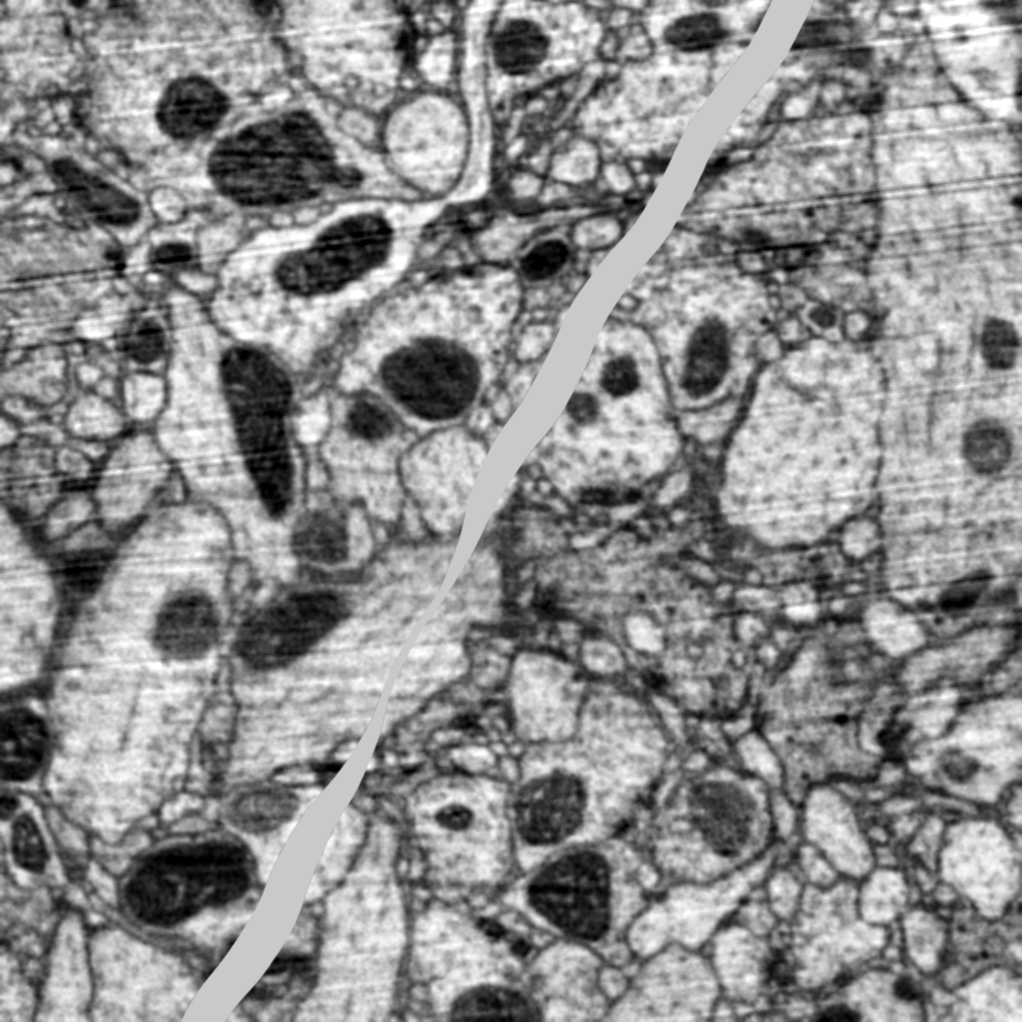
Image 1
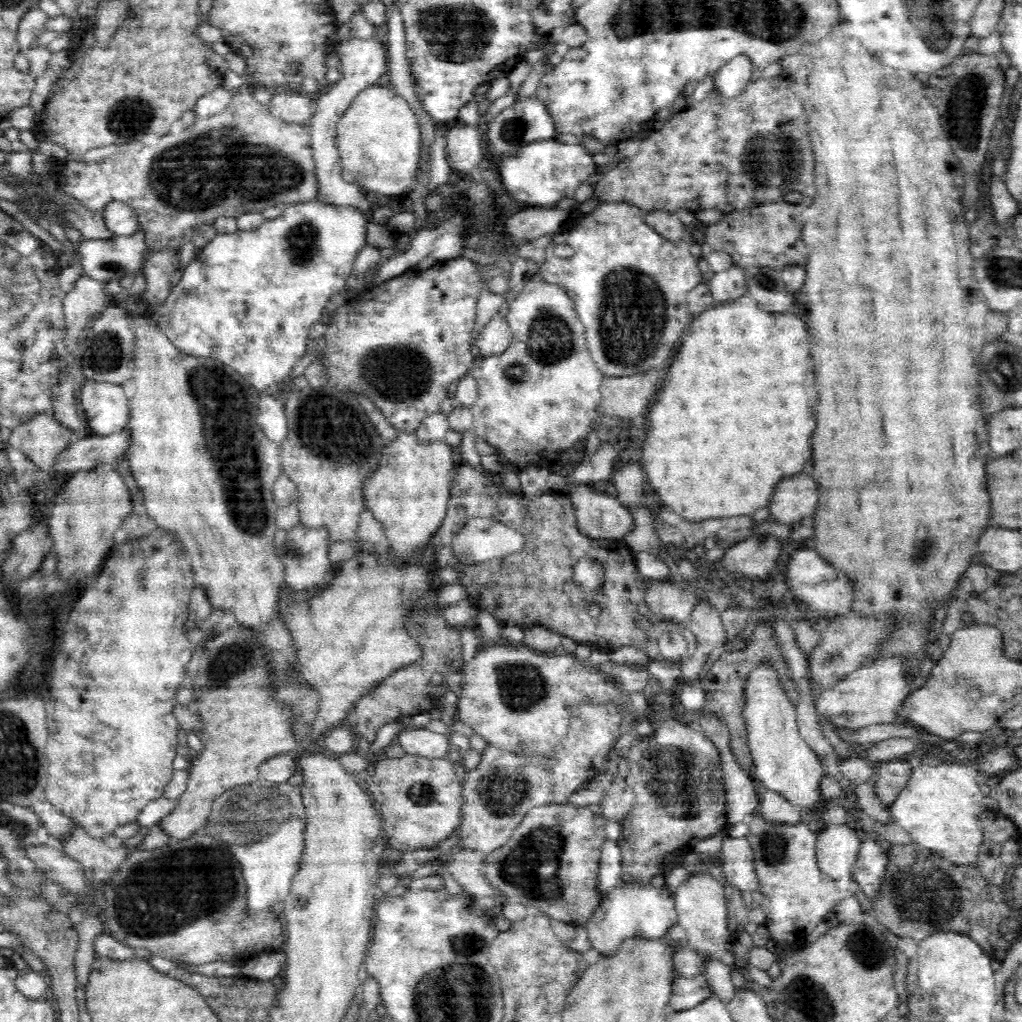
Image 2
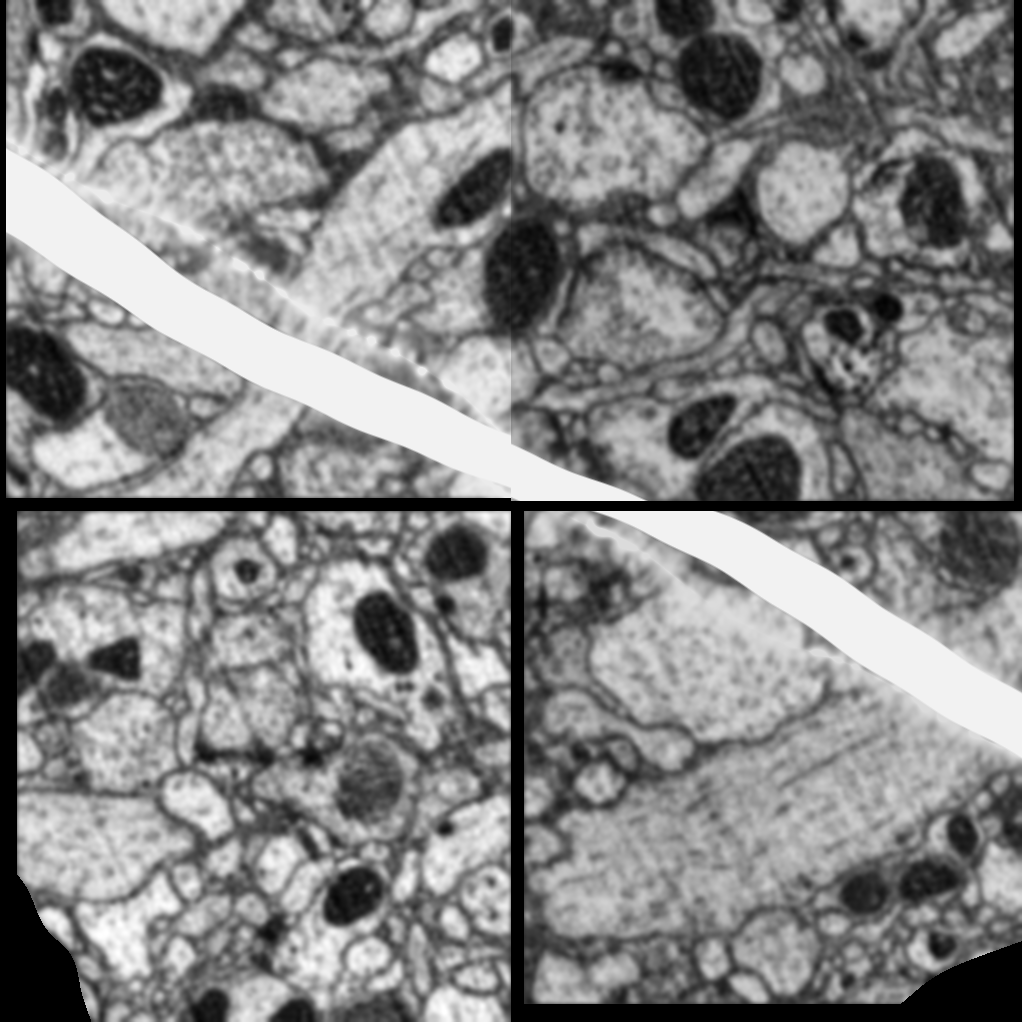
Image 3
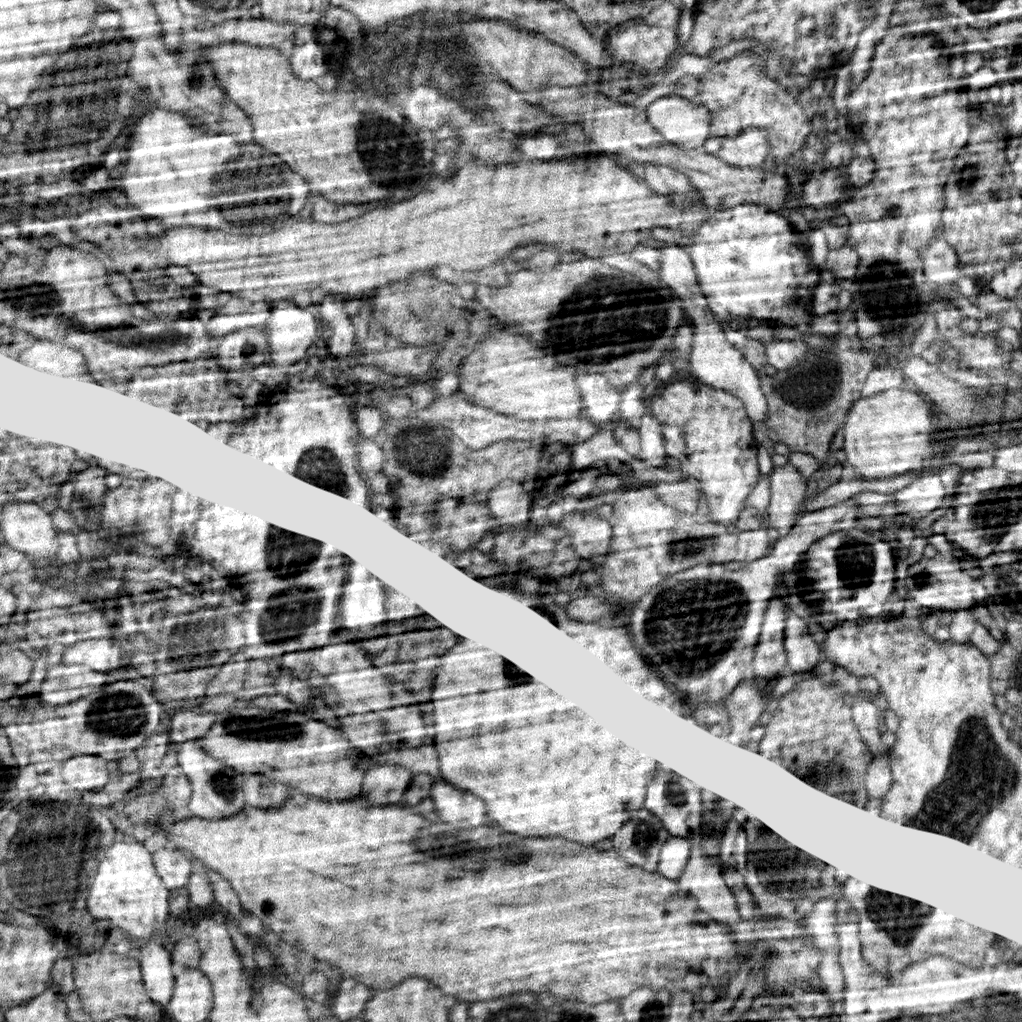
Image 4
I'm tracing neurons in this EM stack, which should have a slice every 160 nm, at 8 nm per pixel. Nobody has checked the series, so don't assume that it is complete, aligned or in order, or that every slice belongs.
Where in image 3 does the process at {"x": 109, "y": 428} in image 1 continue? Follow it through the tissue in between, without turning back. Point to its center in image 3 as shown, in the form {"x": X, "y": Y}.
{"x": 389, "y": 18}

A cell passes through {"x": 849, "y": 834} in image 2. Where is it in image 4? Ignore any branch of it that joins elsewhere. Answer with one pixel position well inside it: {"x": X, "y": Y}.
{"x": 83, "y": 772}

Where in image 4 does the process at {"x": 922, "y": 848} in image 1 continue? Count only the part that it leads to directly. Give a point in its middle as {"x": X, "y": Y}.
{"x": 173, "y": 869}

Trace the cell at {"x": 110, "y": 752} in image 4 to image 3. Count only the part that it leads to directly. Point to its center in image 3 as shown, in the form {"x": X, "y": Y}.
{"x": 306, "y": 950}

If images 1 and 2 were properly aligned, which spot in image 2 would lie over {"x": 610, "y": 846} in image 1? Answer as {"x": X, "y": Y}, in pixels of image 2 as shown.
{"x": 572, "y": 812}

